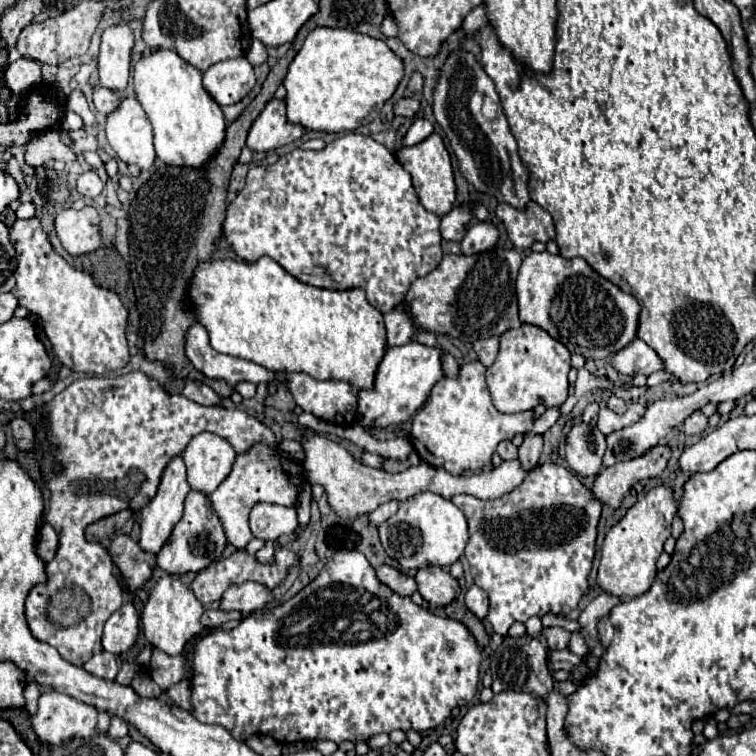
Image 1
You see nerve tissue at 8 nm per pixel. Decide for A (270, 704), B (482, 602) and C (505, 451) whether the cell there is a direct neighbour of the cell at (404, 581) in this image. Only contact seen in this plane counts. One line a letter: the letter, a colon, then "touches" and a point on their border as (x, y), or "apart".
A: touches (388, 586)
B: apart
C: apart

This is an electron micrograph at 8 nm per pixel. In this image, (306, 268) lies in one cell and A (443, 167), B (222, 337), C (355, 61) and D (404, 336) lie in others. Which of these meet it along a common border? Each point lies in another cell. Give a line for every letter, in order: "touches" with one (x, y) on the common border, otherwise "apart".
A: touches (414, 188)
B: touches (312, 285)
C: touches (347, 131)
D: touches (393, 308)

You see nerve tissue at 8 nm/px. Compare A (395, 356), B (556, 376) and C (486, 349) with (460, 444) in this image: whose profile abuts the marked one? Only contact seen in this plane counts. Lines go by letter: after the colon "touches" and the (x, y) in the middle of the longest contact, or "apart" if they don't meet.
A: touches (427, 398)
B: touches (492, 401)
C: touches (481, 363)

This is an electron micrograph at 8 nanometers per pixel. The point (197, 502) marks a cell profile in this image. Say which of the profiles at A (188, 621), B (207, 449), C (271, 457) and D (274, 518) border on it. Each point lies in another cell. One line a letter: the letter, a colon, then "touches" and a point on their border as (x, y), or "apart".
A: touches (173, 574)
B: touches (200, 491)
C: touches (218, 517)
D: apart

